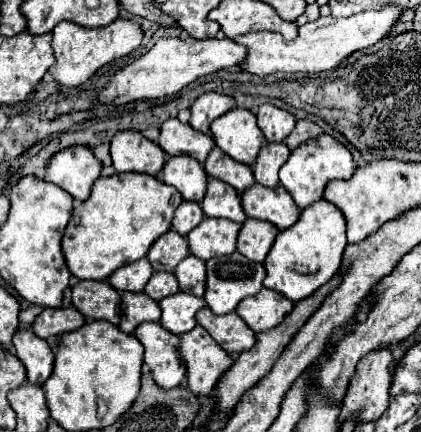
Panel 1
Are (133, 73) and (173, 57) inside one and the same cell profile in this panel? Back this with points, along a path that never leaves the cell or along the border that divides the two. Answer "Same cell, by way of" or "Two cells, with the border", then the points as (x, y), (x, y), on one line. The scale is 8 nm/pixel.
Same cell, by way of (136, 67), (158, 62)

